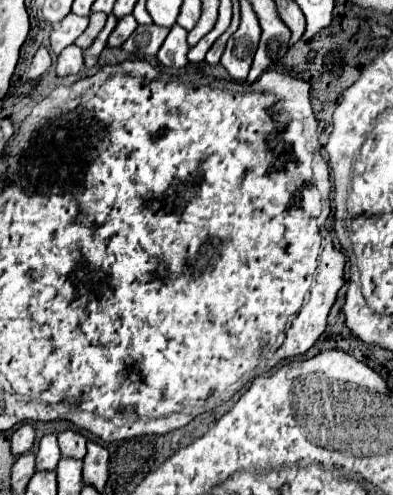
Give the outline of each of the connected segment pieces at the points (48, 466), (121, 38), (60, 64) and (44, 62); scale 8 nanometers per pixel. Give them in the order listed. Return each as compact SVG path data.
M44 435L36 451L36 471L52 471L60 461L60 447L56 435Z
M126 15L124 19L118 19L116 29L108 37L108 47L120 47L134 33L136 27L138 27L138 23L136 23L136 19L132 15Z
M68 45L58 55L58 61L56 61L56 73L58 73L58 77L70 75L70 73L78 73L82 67L84 67L84 55L82 55L80 47Z
M40 47L40 49L36 51L32 63L30 63L28 77L30 77L30 79L38 79L38 77L42 77L42 75L46 73L46 69L50 67L50 63L52 63L52 59L50 59L48 49L46 49L46 47Z

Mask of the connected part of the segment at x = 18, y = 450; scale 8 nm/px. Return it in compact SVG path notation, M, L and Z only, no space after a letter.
M24 423L14 431L12 441L10 441L10 449L14 455L24 455L32 449L32 445L34 445L34 429L32 429L32 425Z

